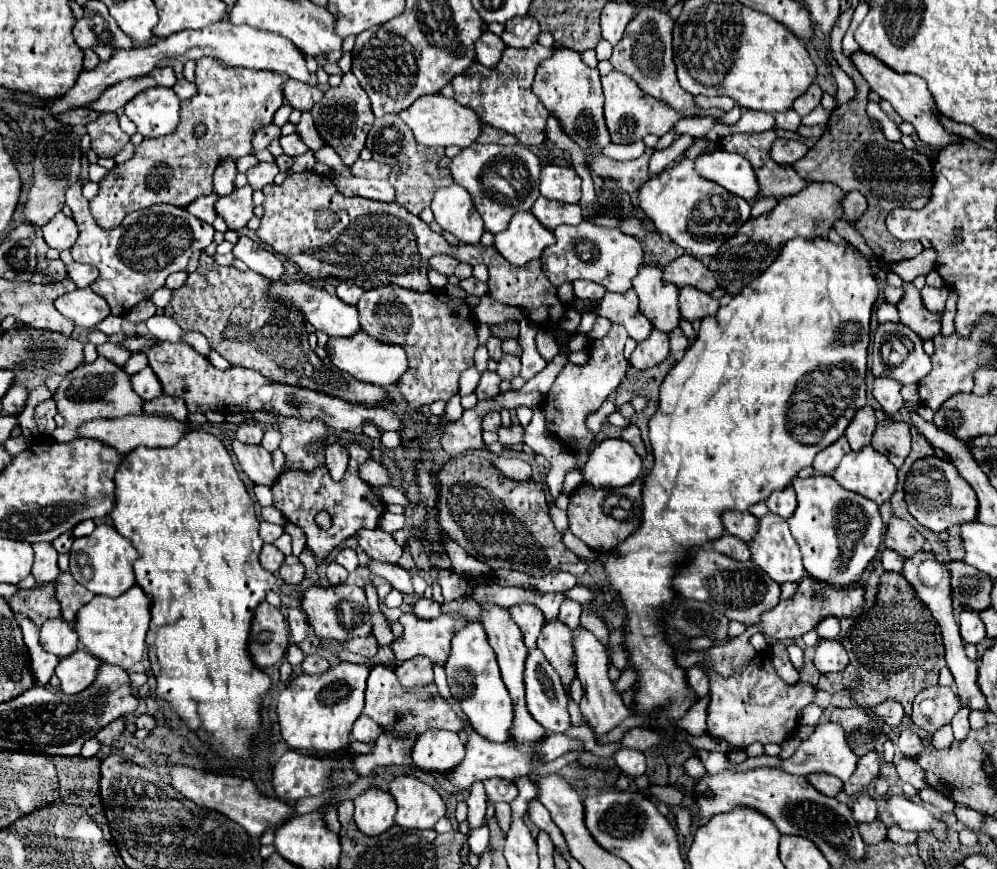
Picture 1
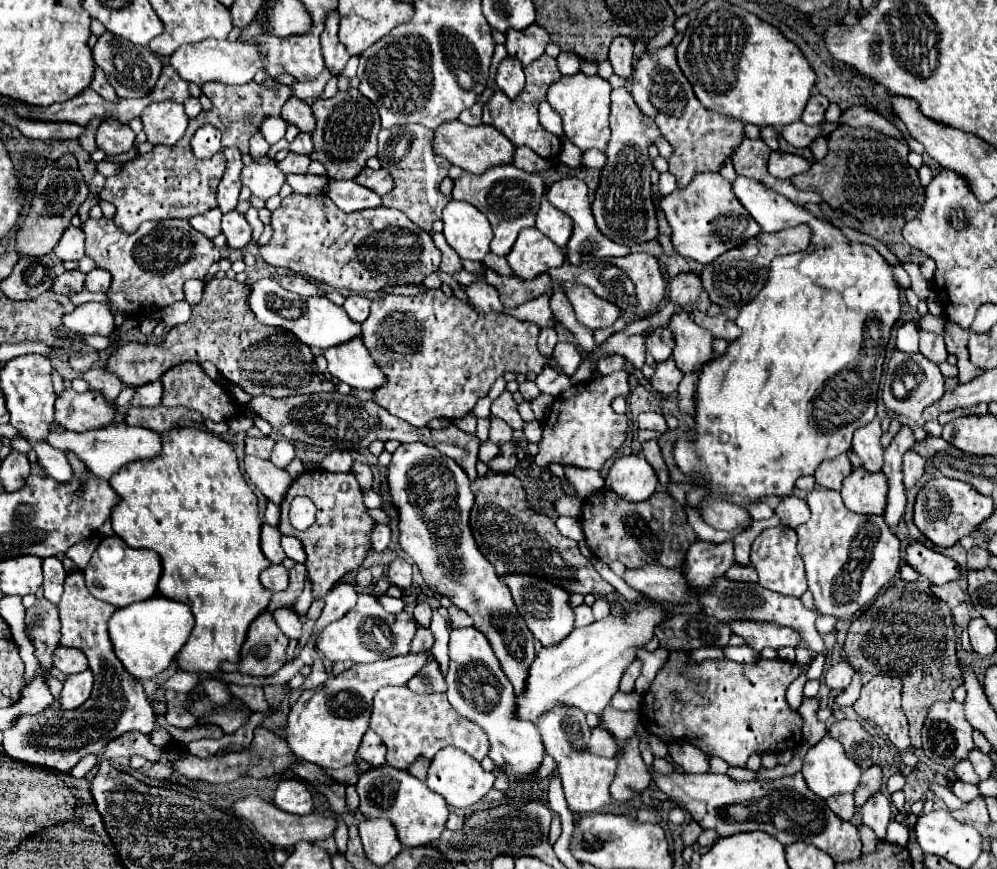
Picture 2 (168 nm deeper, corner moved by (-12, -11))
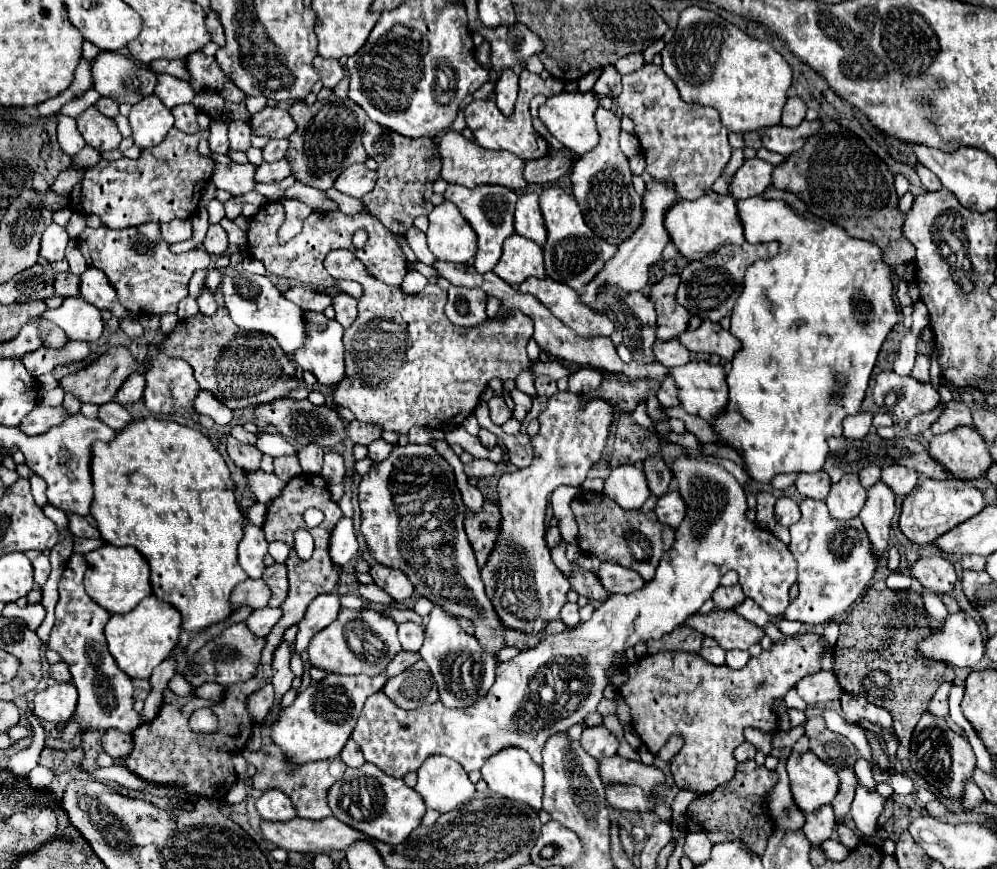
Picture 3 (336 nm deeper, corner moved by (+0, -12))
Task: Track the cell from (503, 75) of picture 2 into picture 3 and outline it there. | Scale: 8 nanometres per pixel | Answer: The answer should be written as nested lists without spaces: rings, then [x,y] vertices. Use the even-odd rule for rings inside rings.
[[[503,70],[499,80],[495,82],[495,92],[493,92],[495,104],[503,114],[513,112],[513,104],[517,98],[517,74],[513,70]]]

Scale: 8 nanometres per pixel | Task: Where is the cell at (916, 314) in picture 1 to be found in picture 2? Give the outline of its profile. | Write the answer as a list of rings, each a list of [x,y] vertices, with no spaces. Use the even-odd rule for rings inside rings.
[[[919,331],[921,335],[921,343],[919,343],[919,349],[921,353],[933,361],[935,365],[941,365],[945,359],[947,359],[947,349],[945,349],[945,341],[941,335],[935,335],[935,333],[927,333],[927,331]]]

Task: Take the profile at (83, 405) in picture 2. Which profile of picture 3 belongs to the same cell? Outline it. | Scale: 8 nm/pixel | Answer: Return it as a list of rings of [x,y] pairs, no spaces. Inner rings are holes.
[[[39,404],[37,410],[31,410],[29,416],[25,416],[25,422],[21,422],[21,430],[25,430],[25,434],[45,434],[49,428],[53,426],[61,426],[65,422],[65,418],[69,416],[69,412],[61,406],[45,406]]]

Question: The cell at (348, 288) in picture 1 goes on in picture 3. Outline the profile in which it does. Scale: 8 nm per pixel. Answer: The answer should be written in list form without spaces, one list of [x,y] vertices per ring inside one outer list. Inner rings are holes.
[[[337,294],[333,298],[333,308],[335,308],[335,320],[343,328],[349,328],[357,318],[357,300],[349,294]]]

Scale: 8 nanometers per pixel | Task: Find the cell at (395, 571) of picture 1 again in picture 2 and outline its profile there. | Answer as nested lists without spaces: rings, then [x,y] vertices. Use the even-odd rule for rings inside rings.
[[[417,603],[413,609],[413,617],[417,627],[429,627],[431,625],[431,607],[427,603]]]

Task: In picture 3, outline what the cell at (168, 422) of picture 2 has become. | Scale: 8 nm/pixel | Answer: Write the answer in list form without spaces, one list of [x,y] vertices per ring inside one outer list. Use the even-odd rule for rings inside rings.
[[[111,400],[99,408],[99,420],[107,422],[107,426],[111,426],[115,430],[123,430],[133,420],[133,416],[127,412],[125,406]]]

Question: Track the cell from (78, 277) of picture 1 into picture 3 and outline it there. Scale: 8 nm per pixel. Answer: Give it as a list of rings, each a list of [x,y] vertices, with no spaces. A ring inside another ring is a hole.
[[[87,268],[81,274],[81,286],[79,286],[79,296],[91,302],[97,308],[109,308],[117,318],[131,316],[136,318],[136,314],[131,314],[117,302],[117,294],[113,294],[113,286],[109,286],[109,280],[105,278],[105,272],[97,268]]]

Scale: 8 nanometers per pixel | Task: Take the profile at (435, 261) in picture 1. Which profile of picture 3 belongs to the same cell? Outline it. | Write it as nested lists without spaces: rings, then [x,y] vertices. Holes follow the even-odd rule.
[[[409,228],[409,232],[405,234],[405,238],[407,238],[407,244],[411,246],[411,250],[415,252],[415,256],[417,256],[417,260],[419,262],[423,262],[423,264],[435,264],[437,262],[437,258],[435,258],[435,254],[429,250],[429,246],[427,246],[427,236],[419,230],[419,228]]]

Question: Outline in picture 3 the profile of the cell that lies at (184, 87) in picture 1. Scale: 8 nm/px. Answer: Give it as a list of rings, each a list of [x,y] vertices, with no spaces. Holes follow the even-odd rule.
[[[179,104],[175,106],[173,110],[173,116],[175,116],[175,128],[183,130],[183,132],[197,132],[197,108],[193,104]]]

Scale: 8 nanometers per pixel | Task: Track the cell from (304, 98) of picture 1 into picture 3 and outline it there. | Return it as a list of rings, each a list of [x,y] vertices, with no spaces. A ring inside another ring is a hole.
[[[265,108],[253,114],[249,124],[255,134],[267,134],[271,138],[289,138],[297,128],[289,112],[281,108]]]

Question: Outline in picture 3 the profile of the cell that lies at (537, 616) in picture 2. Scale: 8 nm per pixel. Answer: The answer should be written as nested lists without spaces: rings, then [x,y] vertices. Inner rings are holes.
[[[557,392],[553,398],[549,398],[547,408],[539,414],[541,428],[539,432],[531,438],[533,446],[533,462],[527,468],[505,472],[499,478],[499,506],[501,506],[501,538],[497,544],[497,550],[493,550],[493,558],[481,568],[481,578],[485,582],[485,592],[489,594],[497,614],[505,620],[505,626],[523,634],[543,634],[547,624],[553,618],[559,618],[561,606],[567,602],[565,594],[569,592],[569,582],[567,578],[559,572],[559,568],[553,564],[549,556],[549,548],[545,544],[545,508],[547,508],[547,498],[557,486],[581,486],[583,480],[587,478],[587,472],[601,460],[603,450],[607,446],[609,430],[613,424],[615,416],[615,406],[609,404],[607,400],[601,398],[591,398],[585,400],[581,394],[573,392]]]

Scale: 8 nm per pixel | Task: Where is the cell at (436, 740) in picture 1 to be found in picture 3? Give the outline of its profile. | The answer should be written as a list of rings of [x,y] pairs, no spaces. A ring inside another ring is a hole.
[[[429,756],[421,768],[415,790],[423,796],[427,808],[437,812],[455,810],[475,796],[475,784],[469,780],[463,766],[447,756]]]

